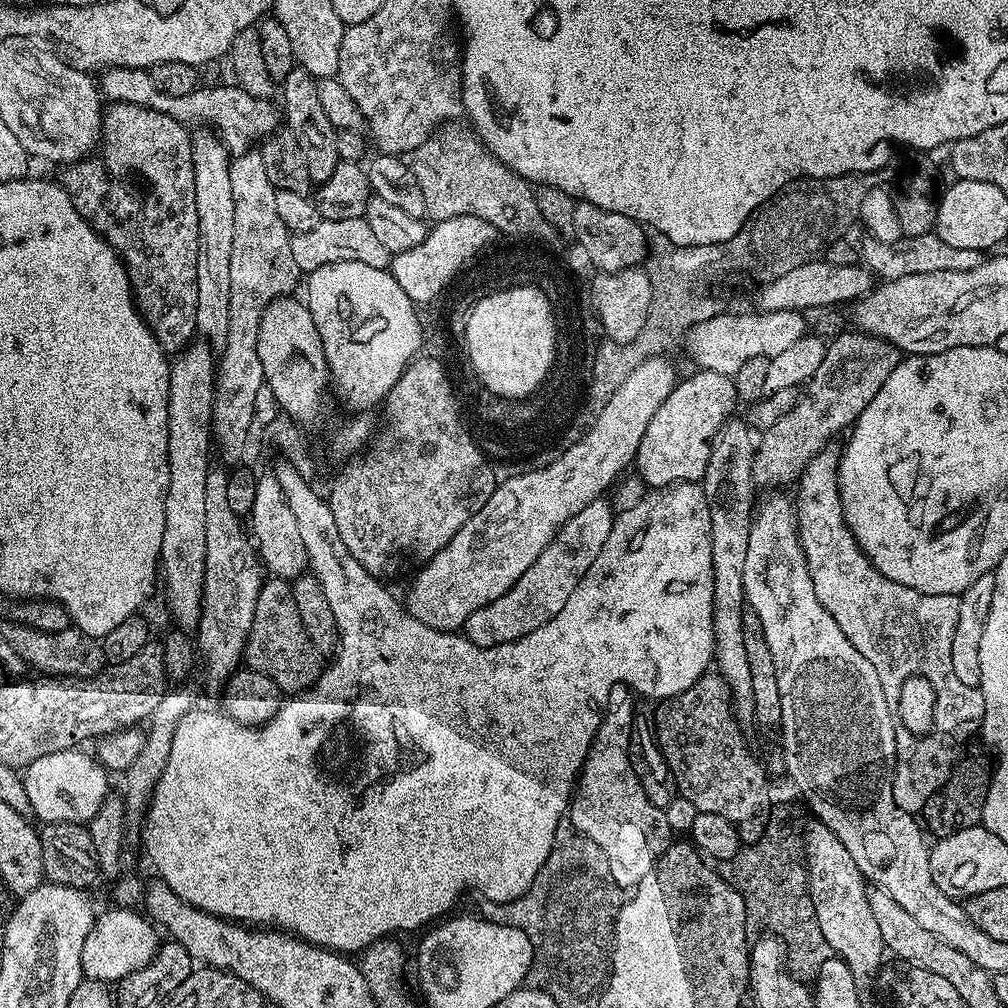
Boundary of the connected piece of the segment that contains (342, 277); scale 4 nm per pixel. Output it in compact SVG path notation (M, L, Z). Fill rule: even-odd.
M340 261L318 267L307 273L308 296L306 303L310 314L314 314L314 326L318 326L318 334L322 338L322 350L326 354L328 374L334 385L334 392L340 395L344 404L356 410L368 410L388 399L390 390L394 390L394 382L402 378L402 374L421 351L423 332L420 328L421 313L413 301L394 282L391 271L375 269L363 262Z

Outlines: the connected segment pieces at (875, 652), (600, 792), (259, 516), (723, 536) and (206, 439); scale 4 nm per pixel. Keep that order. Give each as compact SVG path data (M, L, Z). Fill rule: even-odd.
M800 484L794 496L794 503L796 506L796 528L800 531L800 545L808 563L810 578L814 582L814 594L818 594L818 602L822 602L822 606L826 606L826 610L830 610L834 622L838 622L838 626L842 626L842 634L846 634L846 638L850 638L850 646L854 646L854 650L858 650L858 654L862 654L862 658L870 658L870 666L874 666L874 670L878 670L878 682L882 682L882 690L886 694L889 704L893 706L899 705L899 700L904 696L904 687L915 676L921 676L932 687L925 690L924 697L920 700L920 704L924 708L904 708L901 712L899 709L898 718L894 719L894 738L896 739L896 773L892 783L894 786L894 802L898 802L898 806L907 812L913 814L923 813L926 802L948 781L948 775L952 773L953 768L956 767L961 759L960 747L972 735L974 737L977 735L984 717L984 703L979 689L982 666L978 664L978 646L982 643L982 626L986 626L986 614L990 610L990 602L994 598L994 590L996 589L995 575L992 572L982 574L982 578L978 578L978 582L971 584L961 596L922 594L918 590L907 588L890 578L886 578L872 565L867 554L860 549L860 543L856 541L856 535L849 528L847 522L844 521L844 511L840 505L840 492L832 492L832 488L806 488Z
M616 684L608 695L608 705L604 708L604 717L600 719L598 730L592 739L588 757L578 777L574 795L570 801L570 820L585 836L593 848L600 848L608 857L612 881L621 889L635 889L646 878L646 874L656 865L656 859L673 843L674 833L670 822L666 822L663 808L659 808L642 790L630 762L630 742L632 741L632 721L634 719L634 693L627 684Z
M275 474L261 475L258 479L258 490L254 494L254 506L250 513L250 536L254 547L262 561L263 567L268 568L273 577L295 578L305 575L310 561L306 554L306 546L302 546L302 537L290 511L290 502L286 502L286 494L282 494L282 486Z
M730 418L720 428L712 443L710 460L700 481L706 494L711 520L711 562L714 566L714 634L716 670L730 686L733 712L741 725L748 726L755 721L754 692L751 689L750 666L747 663L745 639L742 633L742 618L746 611L743 567L746 566L747 547L750 540L750 526L756 509L754 502L758 490L753 482L753 456L756 442L743 420Z
M193 343L187 350L179 353L171 361L170 367L170 398L168 399L168 461L170 462L170 482L166 490L166 530L162 532L162 550L160 551L159 571L162 573L162 588L168 591L168 608L172 611L175 623L185 630L192 630L200 622L200 604L204 601L204 575L206 574L206 478L210 471L208 465L208 451L214 448L214 433L212 430L212 399L216 397L216 374L218 371L217 361L213 353L203 343Z

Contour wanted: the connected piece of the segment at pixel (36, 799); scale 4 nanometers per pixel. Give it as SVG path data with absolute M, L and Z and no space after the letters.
M73 750L71 752L59 752L58 754L46 754L38 758L38 762L28 765L23 769L22 775L26 794L30 798L32 816L44 824L84 824L96 817L96 811L102 806L105 796L109 795L108 788L109 773L100 764L95 755L88 756L84 750Z

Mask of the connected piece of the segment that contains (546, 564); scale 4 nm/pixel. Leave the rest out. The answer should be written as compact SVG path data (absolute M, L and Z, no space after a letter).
M601 498L590 502L590 506L582 506L582 510L578 510L578 514L570 518L570 522L560 527L546 550L538 554L534 566L530 566L530 570L526 570L526 574L522 574L522 578L518 578L518 582L514 582L514 586L510 586L510 590L502 594L502 598L494 598L494 602L470 614L462 629L463 635L470 642L489 648L514 642L530 634L530 630L538 630L538 626L550 622L550 618L554 618L558 610L566 606L566 598L574 594L574 586L578 586L594 558L598 558L598 550L606 546L606 538L614 519L614 508L606 501L607 499Z

